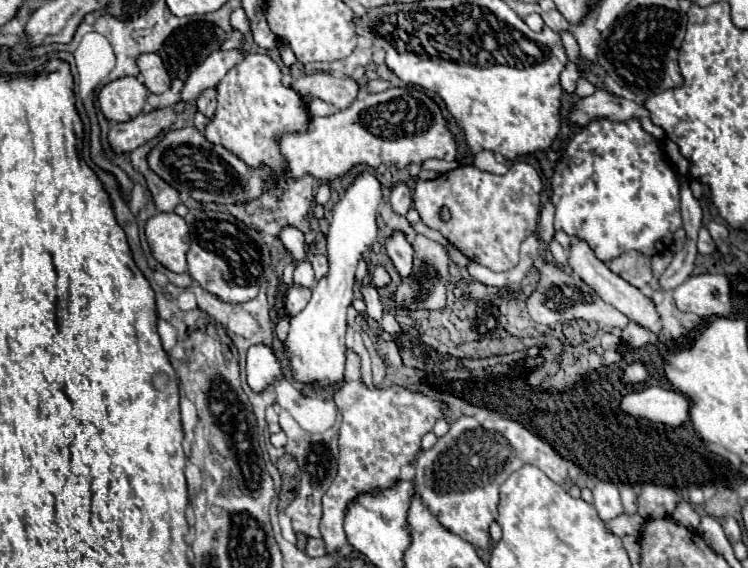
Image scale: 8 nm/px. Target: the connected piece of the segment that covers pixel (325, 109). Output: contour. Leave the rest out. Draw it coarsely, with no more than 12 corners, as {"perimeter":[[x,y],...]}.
{"perimeter":[[312,99],[312,115],[332,115],[336,109],[322,99]]}

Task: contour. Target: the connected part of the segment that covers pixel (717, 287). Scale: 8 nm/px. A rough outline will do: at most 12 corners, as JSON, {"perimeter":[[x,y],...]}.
{"perimeter":[[692,275],[672,293],[680,311],[732,315],[726,275]]}

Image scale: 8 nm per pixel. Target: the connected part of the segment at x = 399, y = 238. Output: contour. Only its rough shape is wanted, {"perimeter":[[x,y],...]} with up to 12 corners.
{"perimeter":[[402,231],[386,239],[394,269],[406,279],[412,273],[412,245]]}

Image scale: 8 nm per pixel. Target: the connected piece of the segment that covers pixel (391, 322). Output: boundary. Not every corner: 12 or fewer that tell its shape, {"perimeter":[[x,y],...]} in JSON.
{"perimeter":[[384,313],[382,328],[400,335],[401,327],[390,313]]}

